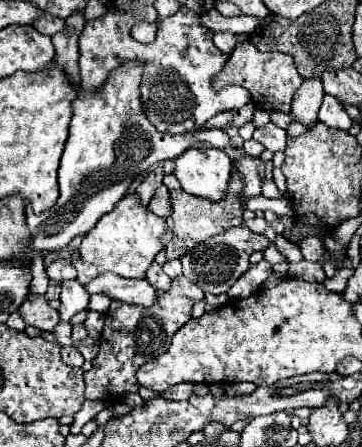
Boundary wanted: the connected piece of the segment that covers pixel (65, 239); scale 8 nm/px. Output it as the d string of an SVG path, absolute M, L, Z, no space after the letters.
M130 59L130 61L124 61L122 65L118 65L116 69L112 69L110 75L106 77L106 81L100 87L96 87L94 91L86 91L86 89L78 91L76 99L72 101L72 113L74 115L72 115L72 121L70 121L70 137L64 145L64 153L62 153L62 161L60 161L60 169L58 169L60 197L50 211L44 211L40 215L34 215L30 205L26 207L26 223L28 223L30 233L34 237L30 257L36 257L40 253L54 255L60 249L64 249L76 235L88 233L102 215L106 215L108 211L114 209L114 205L128 191L130 183L138 175L142 175L146 169L150 169L152 165L162 163L166 159L180 157L188 147L192 147L198 141L210 143L212 147L218 147L218 149L224 149L228 145L230 139L222 129L184 133L182 137L164 135L164 133L156 131L156 127L148 121L144 107L142 107L142 101L140 101L142 71L144 71L144 63L140 63L140 59Z

